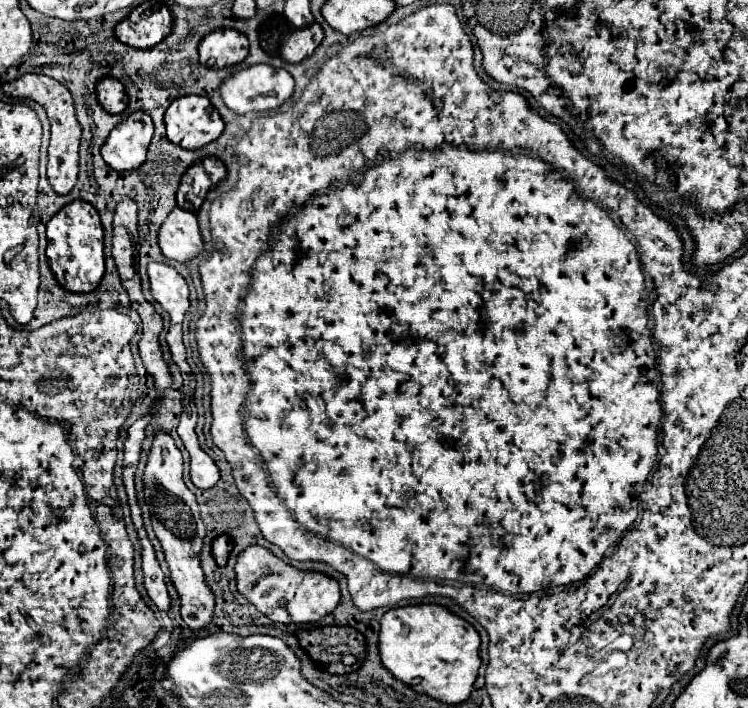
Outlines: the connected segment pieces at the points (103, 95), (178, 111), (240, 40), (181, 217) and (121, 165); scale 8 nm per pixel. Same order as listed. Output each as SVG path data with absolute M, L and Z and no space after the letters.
M105 77L105 79L101 79L101 83L97 83L97 99L103 105L103 109L111 115L123 113L127 107L127 101L129 101L123 83L117 79L111 79L111 77Z
M201 95L175 99L165 111L167 139L195 151L213 143L223 133L223 119L211 101Z
M219 29L199 45L199 61L211 69L223 69L241 63L249 55L249 41L235 29Z
M175 207L161 225L159 247L171 261L187 263L195 259L203 251L203 235L199 231L195 213Z
M143 111L121 121L101 147L101 155L115 171L133 171L145 163L153 137L151 117Z

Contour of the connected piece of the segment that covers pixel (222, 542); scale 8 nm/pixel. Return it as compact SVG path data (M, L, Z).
M229 535L215 537L215 541L213 541L213 557L215 557L219 567L227 565L227 559L229 559L231 551L233 551L233 539Z

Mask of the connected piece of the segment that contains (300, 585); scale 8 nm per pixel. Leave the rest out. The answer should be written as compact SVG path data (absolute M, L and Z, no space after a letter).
M251 545L239 555L235 573L239 593L243 593L249 603L277 623L315 623L333 613L341 601L337 579L319 571L295 569L259 545Z

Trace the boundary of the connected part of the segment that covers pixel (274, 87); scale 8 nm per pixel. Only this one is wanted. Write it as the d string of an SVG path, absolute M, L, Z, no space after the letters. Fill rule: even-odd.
M261 63L227 77L221 85L221 99L233 113L239 113L239 115L251 113L251 111L261 113L261 111L273 111L281 107L287 99L291 99L293 89L295 89L295 79L285 69L275 69L271 65Z

